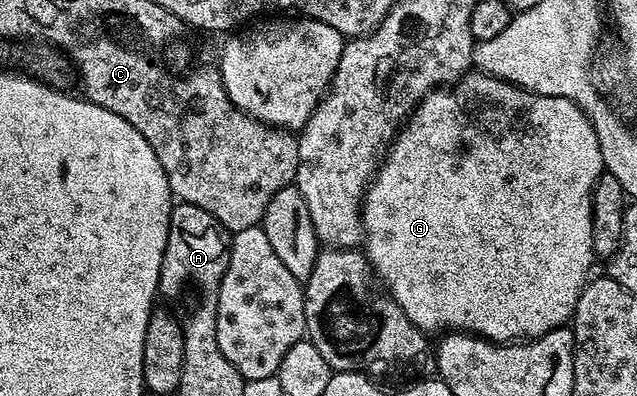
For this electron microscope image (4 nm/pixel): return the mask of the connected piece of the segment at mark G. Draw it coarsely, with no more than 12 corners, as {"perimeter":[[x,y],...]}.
{"perimeter":[[434,88],[361,201],[416,328],[566,327],[603,154],[567,98]]}

